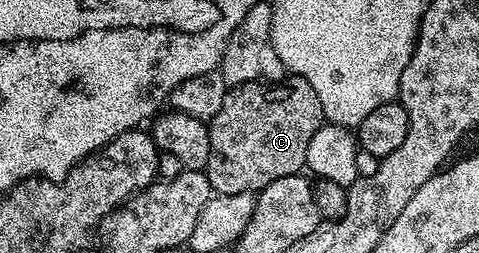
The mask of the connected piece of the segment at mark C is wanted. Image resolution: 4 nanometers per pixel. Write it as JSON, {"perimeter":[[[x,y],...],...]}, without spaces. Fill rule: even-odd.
{"perimeter":[[[293,75],[273,83],[253,81],[247,85],[227,88],[220,111],[208,122],[210,131],[210,154],[204,170],[211,190],[218,195],[257,194],[276,179],[284,179],[306,169],[308,143],[312,135],[324,123],[320,99],[312,91],[312,83]]]}

